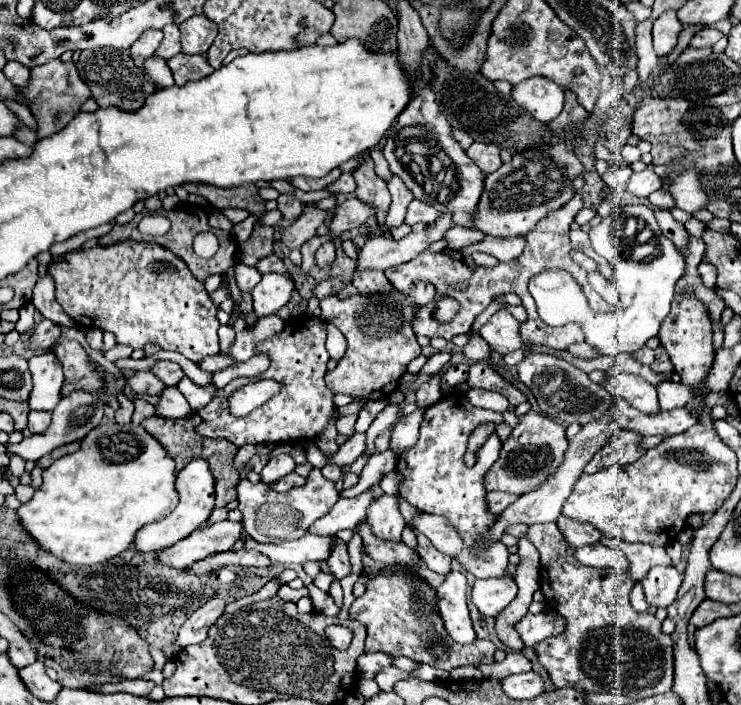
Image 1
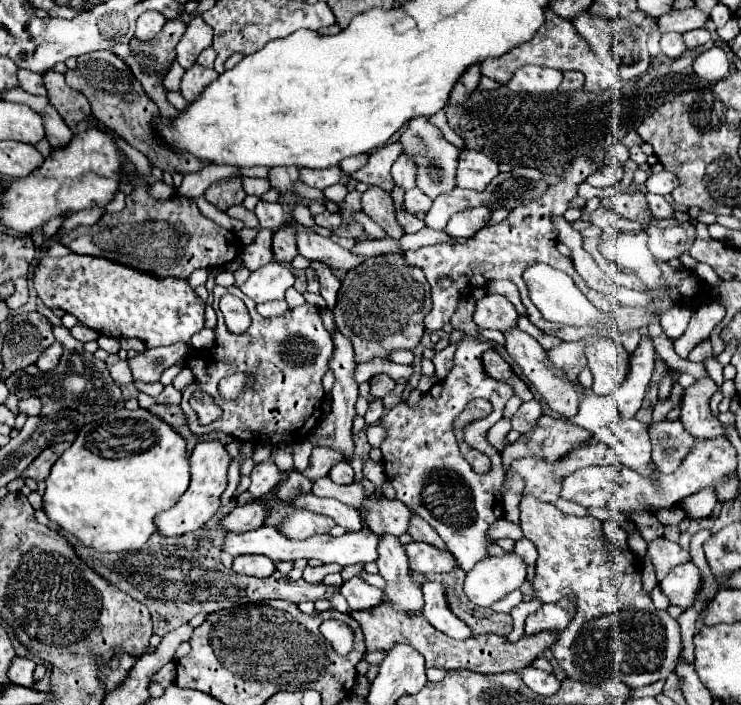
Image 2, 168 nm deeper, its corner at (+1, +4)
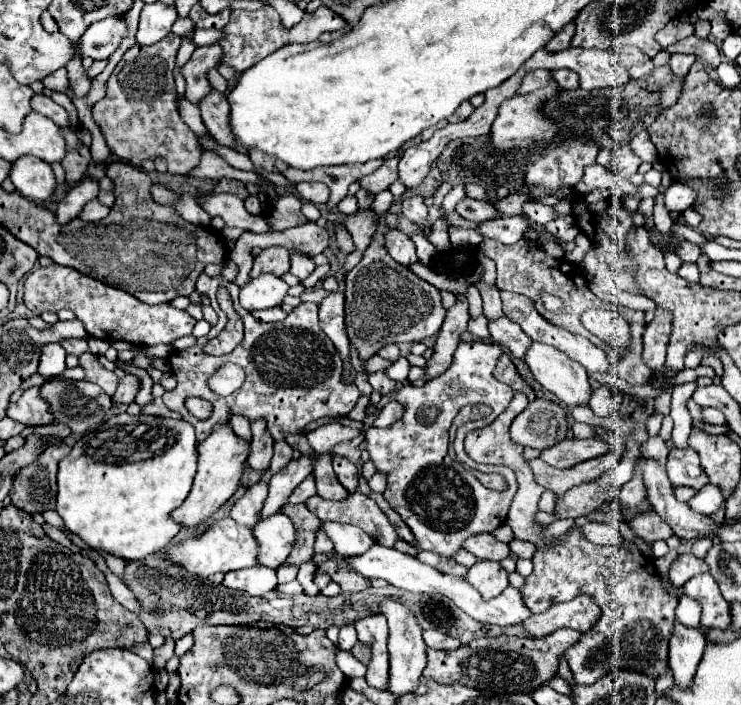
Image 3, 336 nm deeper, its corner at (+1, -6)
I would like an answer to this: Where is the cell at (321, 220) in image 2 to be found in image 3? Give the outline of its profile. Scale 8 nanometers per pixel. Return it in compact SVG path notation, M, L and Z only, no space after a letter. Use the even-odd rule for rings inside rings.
M306 222L302 226L288 228L284 232L270 232L270 234L250 234L244 232L236 240L236 248L240 250L240 256L248 256L252 248L270 248L270 246L284 246L288 250L296 248L304 254L316 256L320 254L330 242L328 230L320 228L316 222Z

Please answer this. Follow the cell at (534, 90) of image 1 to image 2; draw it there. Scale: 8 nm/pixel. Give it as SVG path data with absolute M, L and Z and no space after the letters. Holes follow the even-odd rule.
M524 66L508 82L514 92L554 92L562 82L562 72L546 66Z

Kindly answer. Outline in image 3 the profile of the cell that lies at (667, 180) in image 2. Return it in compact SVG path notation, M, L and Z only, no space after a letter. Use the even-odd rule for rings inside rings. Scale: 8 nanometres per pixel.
M672 182L670 188L666 188L666 192L664 192L664 206L668 210L684 212L692 204L694 204L694 190L690 190L690 186L680 184L680 182Z

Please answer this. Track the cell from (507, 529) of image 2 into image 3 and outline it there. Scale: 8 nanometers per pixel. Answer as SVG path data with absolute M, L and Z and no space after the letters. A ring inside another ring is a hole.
M476 534L474 538L466 540L466 550L470 550L480 560L502 560L508 558L510 548L506 542L500 542L492 534Z

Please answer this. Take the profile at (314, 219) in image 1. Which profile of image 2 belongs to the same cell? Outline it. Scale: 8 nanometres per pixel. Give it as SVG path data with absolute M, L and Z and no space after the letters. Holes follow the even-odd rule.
M282 228L272 238L272 254L276 262L292 262L296 252L296 232L290 228Z

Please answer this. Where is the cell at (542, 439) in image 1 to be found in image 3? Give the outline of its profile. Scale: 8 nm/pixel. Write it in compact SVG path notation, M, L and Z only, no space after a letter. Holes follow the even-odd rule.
M564 438L554 446L540 452L540 458L554 468L572 468L584 460L602 456L608 452L608 444L598 438Z

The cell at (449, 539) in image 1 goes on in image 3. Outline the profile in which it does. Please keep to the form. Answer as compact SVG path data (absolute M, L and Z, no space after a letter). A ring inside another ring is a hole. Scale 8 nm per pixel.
M354 492L340 502L326 500L316 494L306 500L306 506L320 520L336 520L362 528L370 538L374 538L374 542L382 546L392 548L398 540L398 534L390 524L388 516L380 510L380 506L372 498L368 498L362 492Z

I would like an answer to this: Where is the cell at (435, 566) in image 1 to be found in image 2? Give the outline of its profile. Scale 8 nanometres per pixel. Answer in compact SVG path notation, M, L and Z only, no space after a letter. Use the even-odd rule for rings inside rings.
M412 516L410 518L410 528L408 528L408 534L418 540L418 542L426 542L426 544L432 544L440 550L446 548L446 544L442 544L442 538L434 532L434 528L430 528L430 524L426 520L422 520L420 516Z

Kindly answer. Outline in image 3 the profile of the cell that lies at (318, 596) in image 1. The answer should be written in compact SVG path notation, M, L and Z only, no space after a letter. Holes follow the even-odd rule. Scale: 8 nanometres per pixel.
M348 624L348 626L342 626L342 628L340 628L340 642L338 642L338 644L340 644L340 650L346 650L346 652L348 652L348 650L356 644L356 640L358 640L358 638L356 638L354 626Z

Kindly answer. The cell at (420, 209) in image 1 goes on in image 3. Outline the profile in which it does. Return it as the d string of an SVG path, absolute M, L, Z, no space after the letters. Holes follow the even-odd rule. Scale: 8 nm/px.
M408 194L402 200L402 212L410 222L422 224L428 216L428 206L424 204L424 198L420 194Z

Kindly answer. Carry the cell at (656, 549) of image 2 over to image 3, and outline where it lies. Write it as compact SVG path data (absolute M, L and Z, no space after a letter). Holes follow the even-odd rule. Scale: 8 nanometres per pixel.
M680 554L668 568L670 582L680 588L684 582L688 582L692 576L698 576L702 572L708 572L708 566L704 560L694 558L692 554Z

